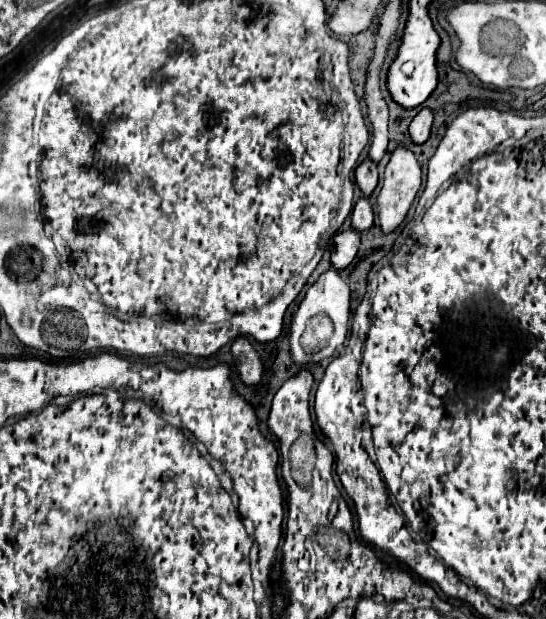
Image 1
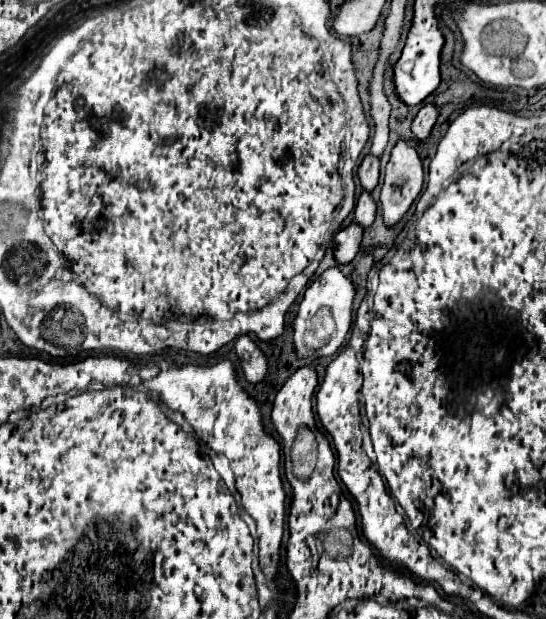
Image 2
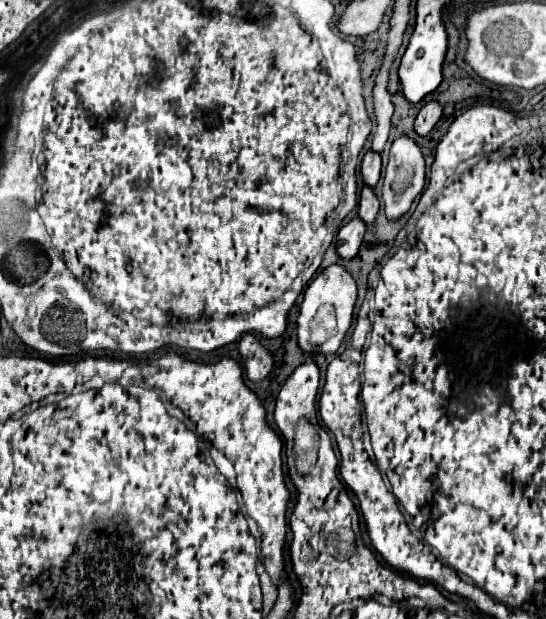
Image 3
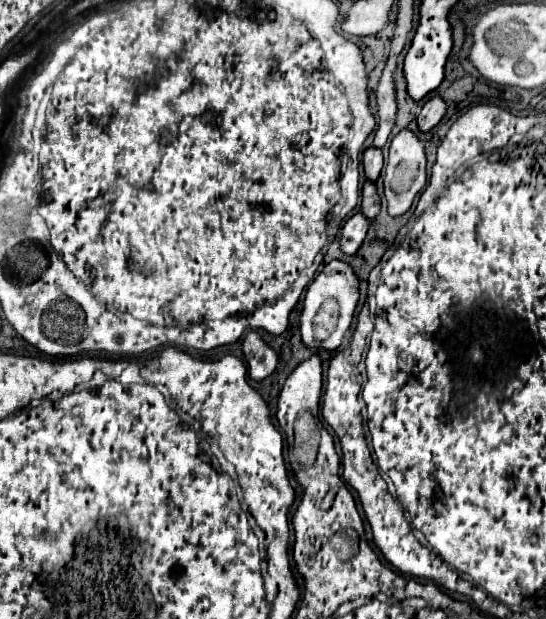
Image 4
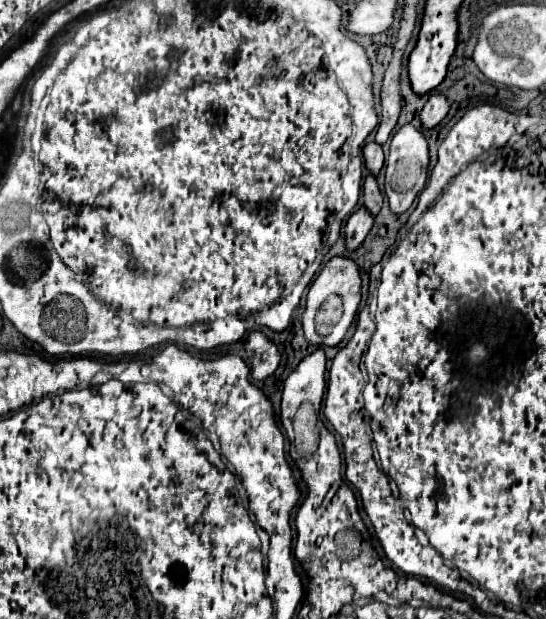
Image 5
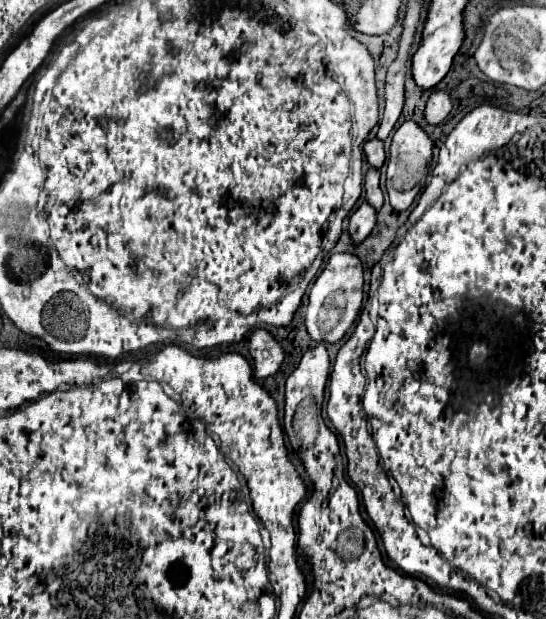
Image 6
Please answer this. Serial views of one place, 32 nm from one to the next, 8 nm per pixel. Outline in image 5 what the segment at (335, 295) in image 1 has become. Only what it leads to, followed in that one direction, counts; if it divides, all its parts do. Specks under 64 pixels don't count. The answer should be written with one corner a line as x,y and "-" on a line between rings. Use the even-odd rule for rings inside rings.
332,258
324,268
322,272
316,276
316,280
312,282
310,290
308,290
308,296
306,296
306,310
304,310
304,316
302,316
302,328
304,328
304,338
314,344
314,346
338,346
346,334
346,330
350,328
350,324
354,322
354,316
356,316
356,310
358,310
358,304
360,304
360,286
362,286
362,278
360,278
360,268
356,266
356,262
348,260
348,258
-
330,294
336,294
342,298
342,318
340,322
336,324
336,328
332,330
330,336
322,338
316,334
316,326
314,326
314,316
318,312
318,308
322,306
322,302
330,296

